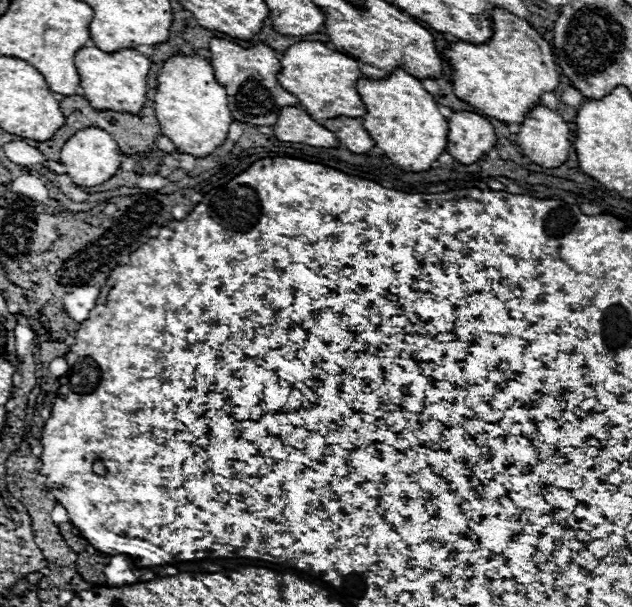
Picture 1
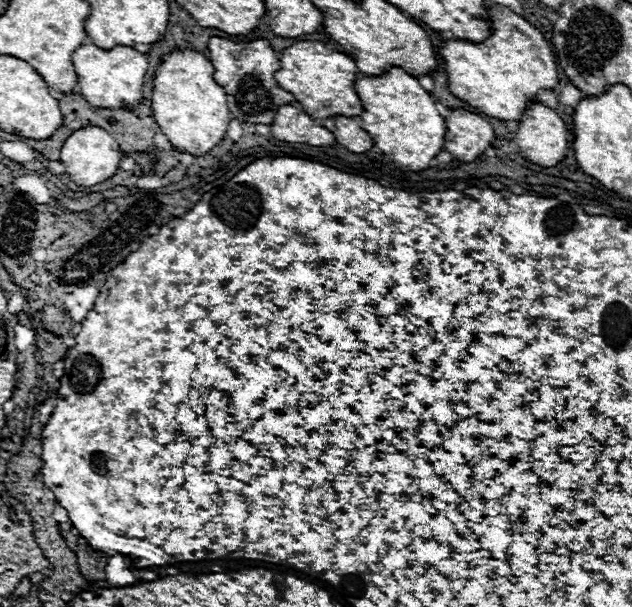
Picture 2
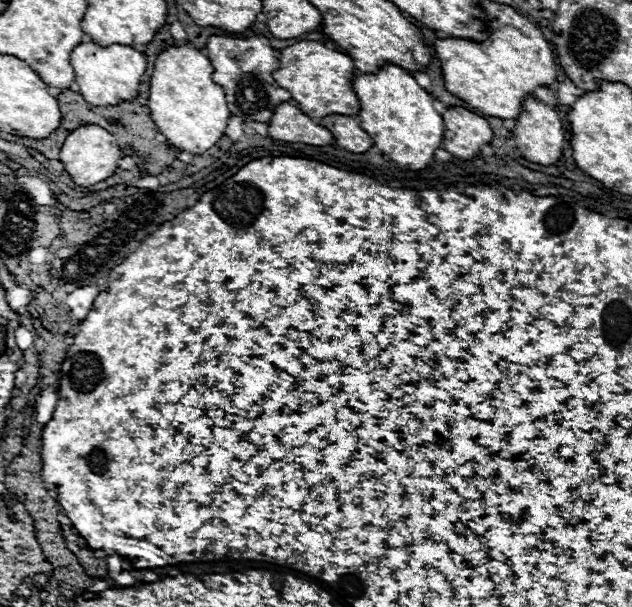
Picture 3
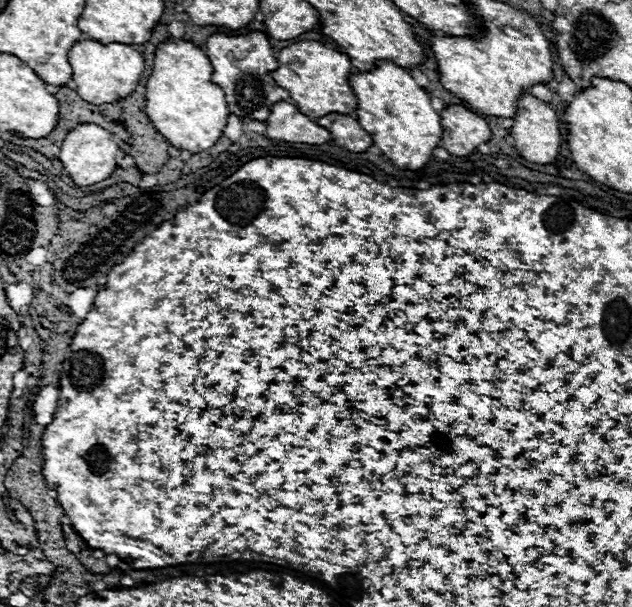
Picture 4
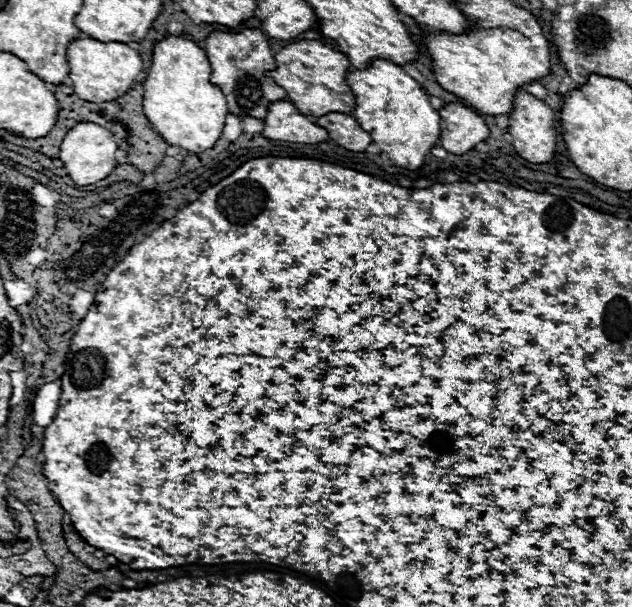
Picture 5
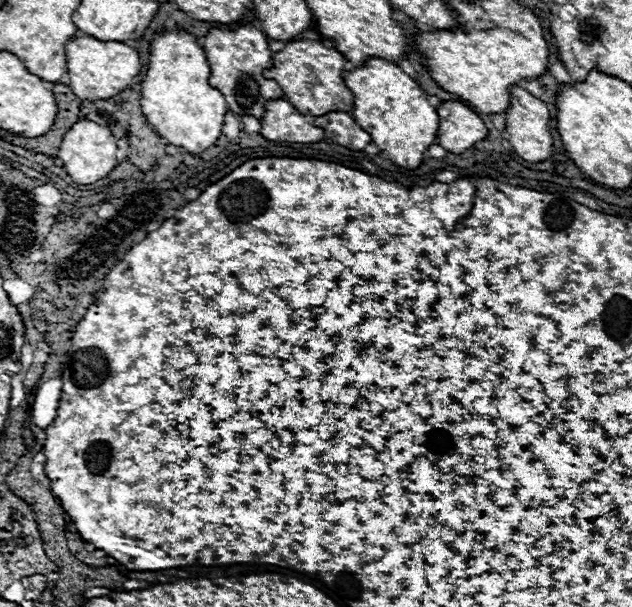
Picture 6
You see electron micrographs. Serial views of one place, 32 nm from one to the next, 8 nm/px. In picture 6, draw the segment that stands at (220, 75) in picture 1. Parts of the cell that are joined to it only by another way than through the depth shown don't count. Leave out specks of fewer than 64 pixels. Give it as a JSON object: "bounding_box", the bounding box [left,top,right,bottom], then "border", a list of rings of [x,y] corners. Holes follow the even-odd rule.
{"bounding_box":[202,26,284,118],"border":[[[238,26],[232,30],[214,28],[204,38],[202,48],[210,64],[210,84],[224,94],[226,104],[234,114],[238,116],[248,114],[254,118],[262,118],[264,104],[268,100],[284,96],[282,88],[274,80],[266,80],[262,74],[266,68],[272,68],[272,52],[268,48],[268,38],[258,28],[254,26]]]}

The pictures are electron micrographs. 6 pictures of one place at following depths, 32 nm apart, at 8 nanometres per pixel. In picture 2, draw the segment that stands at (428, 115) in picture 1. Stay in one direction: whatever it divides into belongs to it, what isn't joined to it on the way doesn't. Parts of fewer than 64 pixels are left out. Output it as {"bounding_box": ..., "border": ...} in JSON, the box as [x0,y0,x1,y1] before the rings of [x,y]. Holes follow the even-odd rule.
{"bounding_box":[354,68,446,172],"border":[[[390,68],[382,76],[362,76],[354,84],[364,112],[362,128],[372,136],[374,144],[408,172],[420,172],[430,166],[436,154],[444,148],[446,120],[434,106],[434,96],[402,68]]]}

